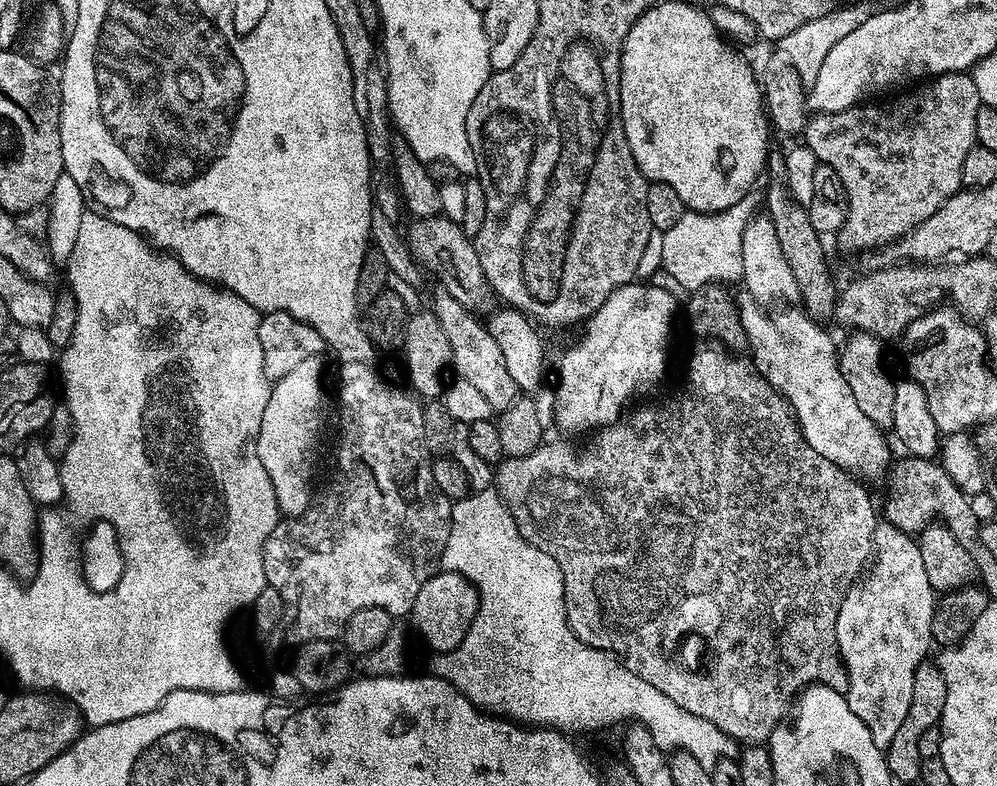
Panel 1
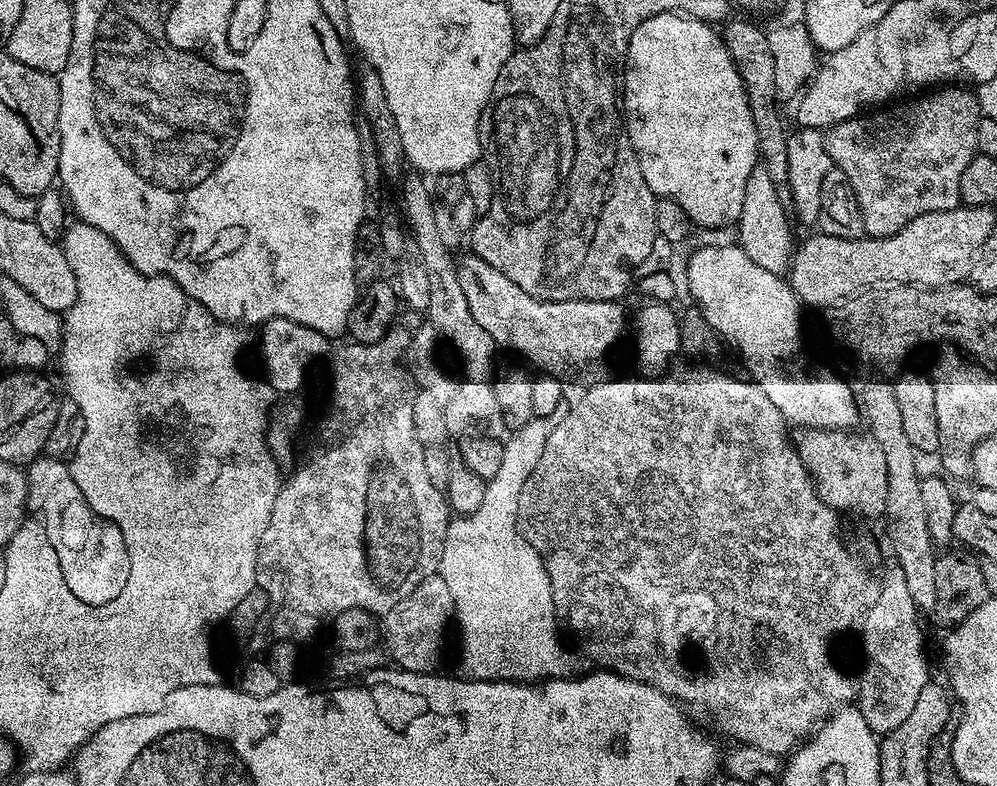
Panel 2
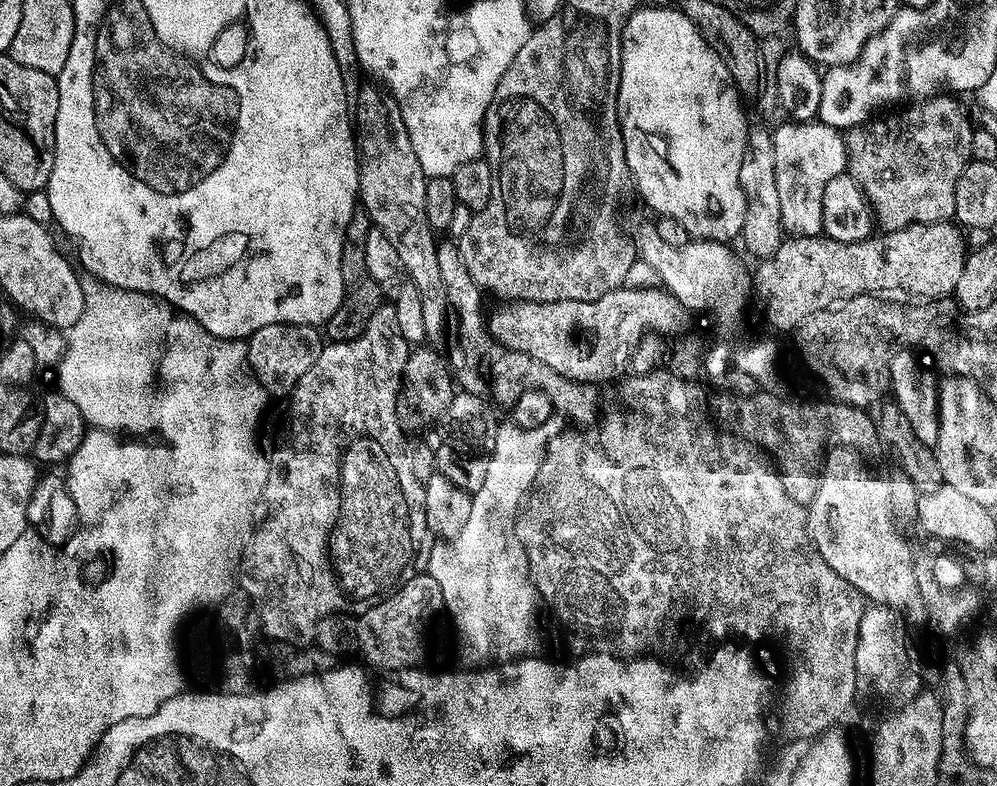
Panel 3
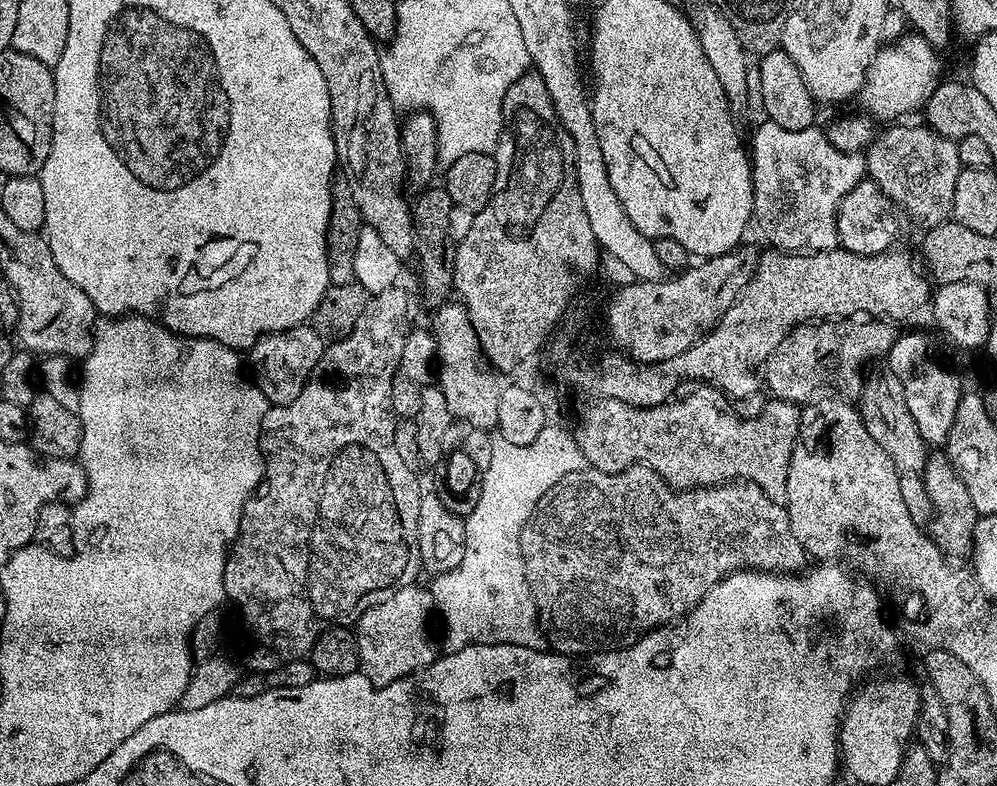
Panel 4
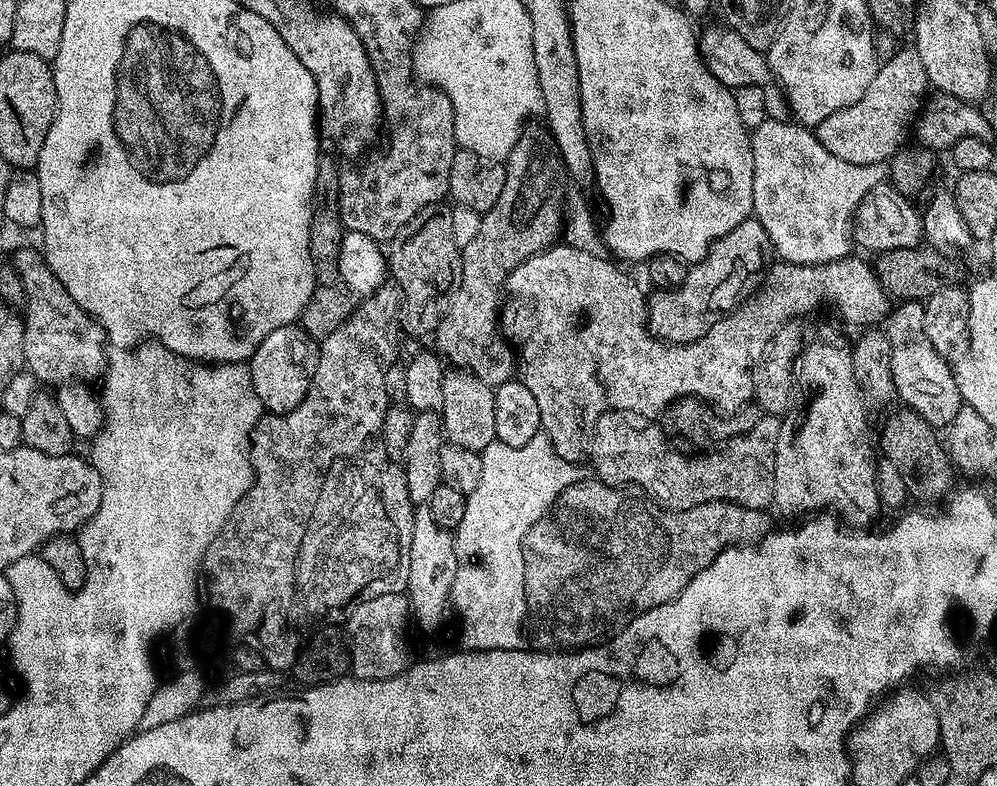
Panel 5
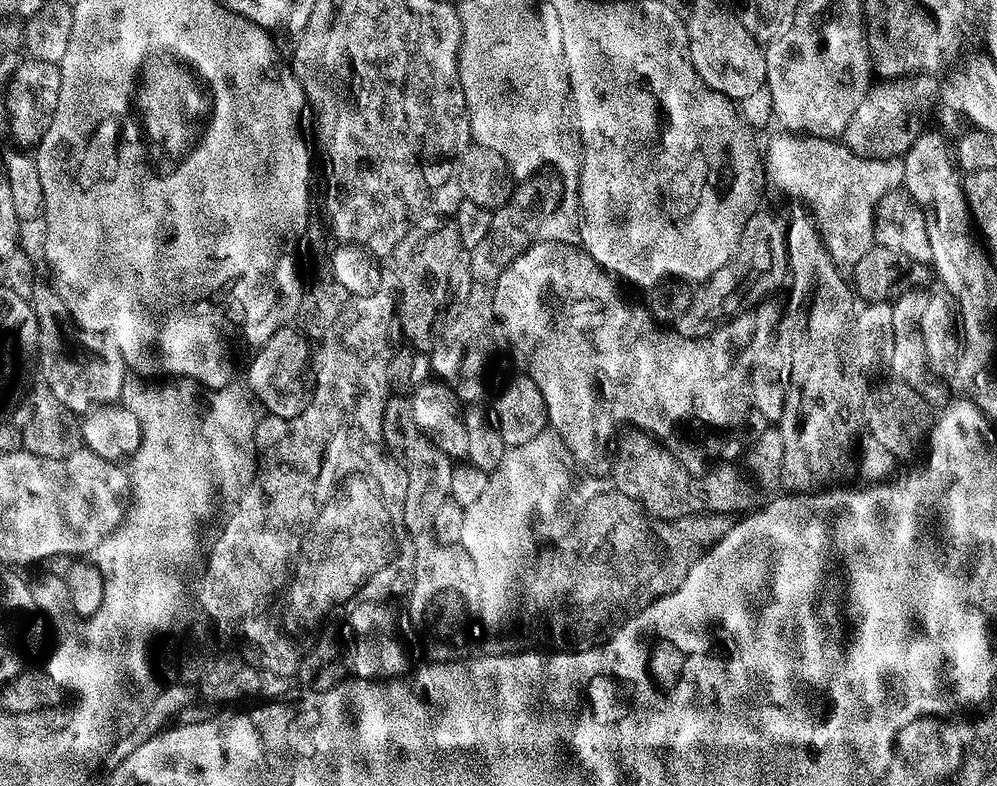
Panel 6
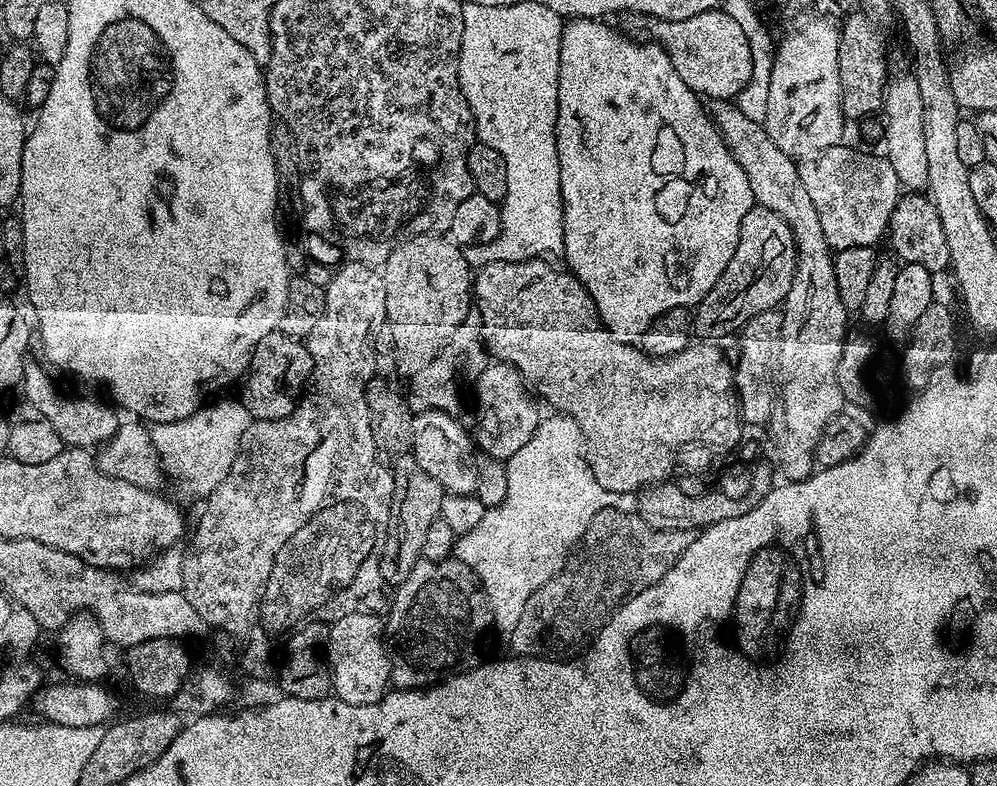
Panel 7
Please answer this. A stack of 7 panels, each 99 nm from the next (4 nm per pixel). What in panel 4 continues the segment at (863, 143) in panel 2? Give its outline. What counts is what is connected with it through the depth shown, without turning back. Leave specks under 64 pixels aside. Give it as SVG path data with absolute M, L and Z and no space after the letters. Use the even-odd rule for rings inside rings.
M896 122L888 128L884 133L882 131L868 144L866 148L866 172L867 175L873 180L873 182L882 189L887 196L890 197L892 203L896 205L897 209L905 217L908 216L916 224L921 224L921 229L927 230L929 228L937 228L940 224L943 224L945 220L949 219L952 214L952 203L954 202L954 182L958 182L958 174L962 167L960 159L958 158L958 146L956 140L950 136L944 136L940 132L935 132L933 128L925 126L923 123L920 124L904 124L908 122Z

